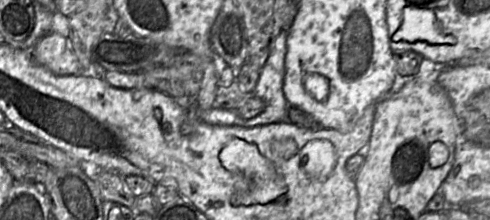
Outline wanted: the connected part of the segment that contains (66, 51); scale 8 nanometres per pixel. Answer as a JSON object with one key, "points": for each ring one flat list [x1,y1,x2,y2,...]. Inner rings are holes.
{"points":[[52,32,41,38,31,51,34,60,57,75,81,73,81,64,68,38]]}

